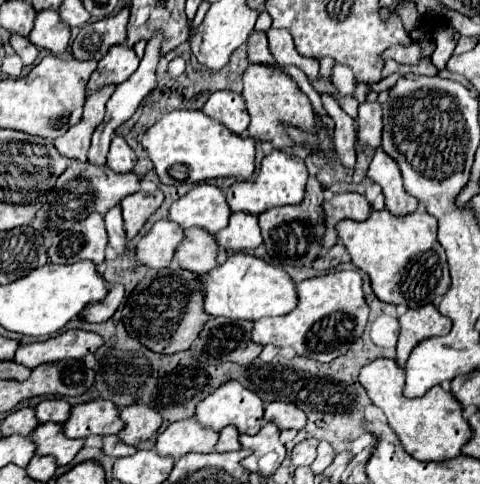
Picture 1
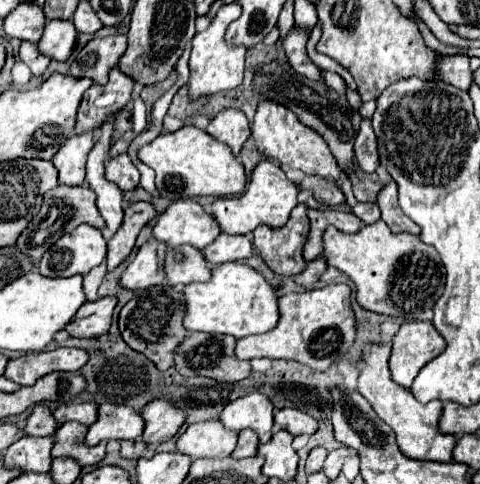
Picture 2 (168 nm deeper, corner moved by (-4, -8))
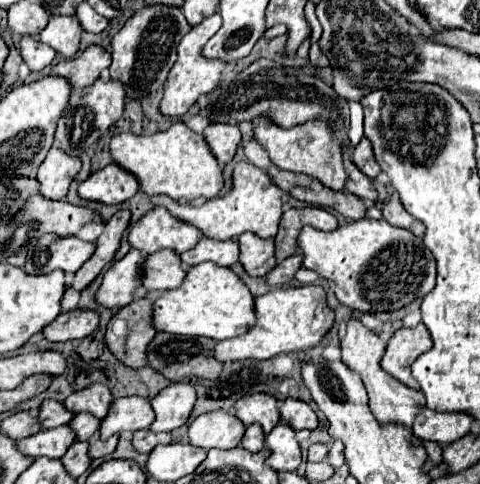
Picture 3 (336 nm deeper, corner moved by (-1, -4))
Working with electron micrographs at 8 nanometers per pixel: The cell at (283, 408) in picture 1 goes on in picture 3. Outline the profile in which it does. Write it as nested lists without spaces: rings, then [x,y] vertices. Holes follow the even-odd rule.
[[[288,398],[280,408],[280,416],[282,416],[282,424],[288,424],[292,430],[302,430],[302,428],[314,430],[318,426],[318,418],[314,410],[304,400]]]

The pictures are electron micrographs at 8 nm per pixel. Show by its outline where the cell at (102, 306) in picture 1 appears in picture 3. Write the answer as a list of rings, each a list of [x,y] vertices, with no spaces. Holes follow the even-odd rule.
[[[70,310],[58,316],[54,324],[44,328],[44,336],[50,342],[66,342],[70,338],[84,338],[90,336],[100,324],[100,314],[96,310]]]

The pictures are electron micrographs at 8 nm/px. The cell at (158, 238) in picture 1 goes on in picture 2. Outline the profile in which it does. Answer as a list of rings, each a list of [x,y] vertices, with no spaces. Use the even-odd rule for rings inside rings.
[[[157,240],[145,242],[139,250],[133,262],[127,266],[127,270],[121,274],[121,288],[137,292],[151,288],[155,284],[163,284],[165,272],[163,272],[163,260],[167,254],[167,246],[159,244]]]

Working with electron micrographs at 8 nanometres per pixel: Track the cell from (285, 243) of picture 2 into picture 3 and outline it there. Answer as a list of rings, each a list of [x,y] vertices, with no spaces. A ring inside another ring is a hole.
[[[254,232],[240,236],[240,262],[250,276],[266,276],[276,266],[274,238],[260,238]]]

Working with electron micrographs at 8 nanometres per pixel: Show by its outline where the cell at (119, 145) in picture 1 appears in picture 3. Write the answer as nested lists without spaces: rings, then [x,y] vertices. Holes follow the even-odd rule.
[[[112,162],[106,168],[90,174],[78,188],[80,196],[86,200],[98,200],[104,204],[120,204],[138,192],[138,180],[132,172],[120,168]]]

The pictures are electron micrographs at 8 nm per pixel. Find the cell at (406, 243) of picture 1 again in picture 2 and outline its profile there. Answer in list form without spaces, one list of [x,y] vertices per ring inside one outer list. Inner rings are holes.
[[[383,220],[363,226],[357,234],[345,234],[329,226],[323,234],[323,258],[327,266],[351,278],[357,304],[369,312],[419,320],[445,290],[445,266],[437,250],[409,232],[393,234]]]

